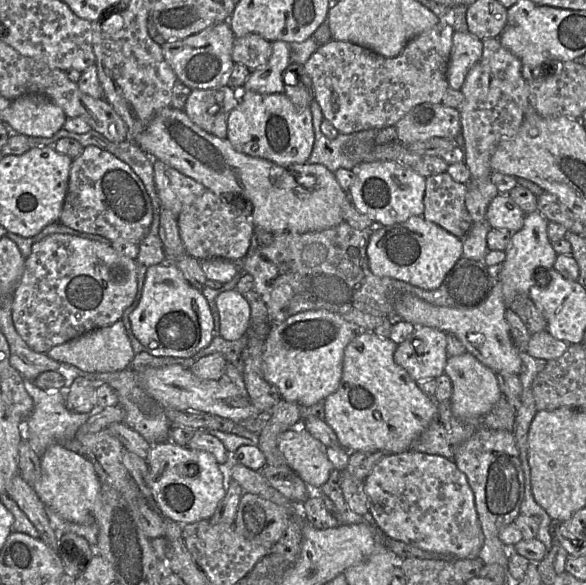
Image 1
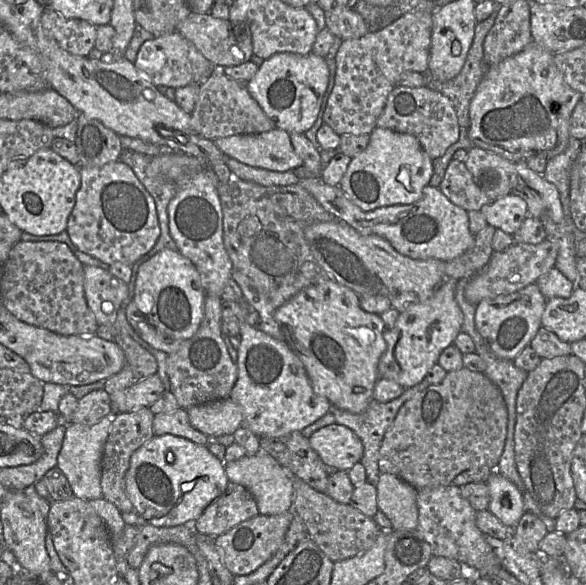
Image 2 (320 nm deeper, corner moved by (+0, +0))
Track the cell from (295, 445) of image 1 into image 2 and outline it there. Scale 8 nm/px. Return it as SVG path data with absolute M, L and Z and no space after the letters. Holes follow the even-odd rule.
M334 423L315 431L309 441L323 462L337 470L350 470L363 456L361 439L341 424Z

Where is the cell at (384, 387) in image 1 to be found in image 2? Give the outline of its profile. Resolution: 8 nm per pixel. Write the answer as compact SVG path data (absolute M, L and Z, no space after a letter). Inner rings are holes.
M333 278L319 281L299 291L274 313L285 342L302 361L315 393L327 398L342 410L358 414L364 412L373 398L374 385L379 378L378 362L386 350L383 333L386 328L378 314L364 311L359 295Z

